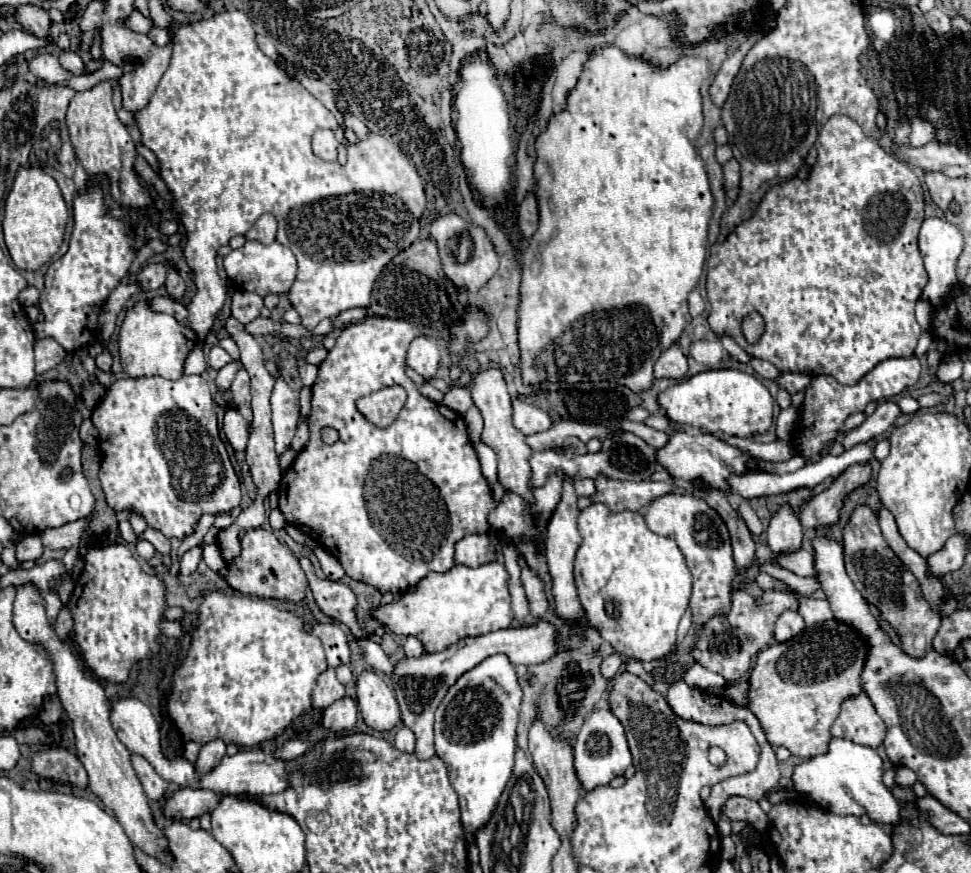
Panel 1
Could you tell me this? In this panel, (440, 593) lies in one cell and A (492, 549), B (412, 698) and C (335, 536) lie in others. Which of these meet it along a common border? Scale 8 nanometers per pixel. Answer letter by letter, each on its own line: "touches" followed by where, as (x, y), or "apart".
A: touches (476, 566)
B: touches (468, 637)
C: touches (427, 575)

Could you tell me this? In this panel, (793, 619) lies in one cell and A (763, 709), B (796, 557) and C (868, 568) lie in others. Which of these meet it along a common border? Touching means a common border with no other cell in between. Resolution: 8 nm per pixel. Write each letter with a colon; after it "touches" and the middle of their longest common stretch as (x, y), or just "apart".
A: touches (791, 638)
B: apart
C: apart

